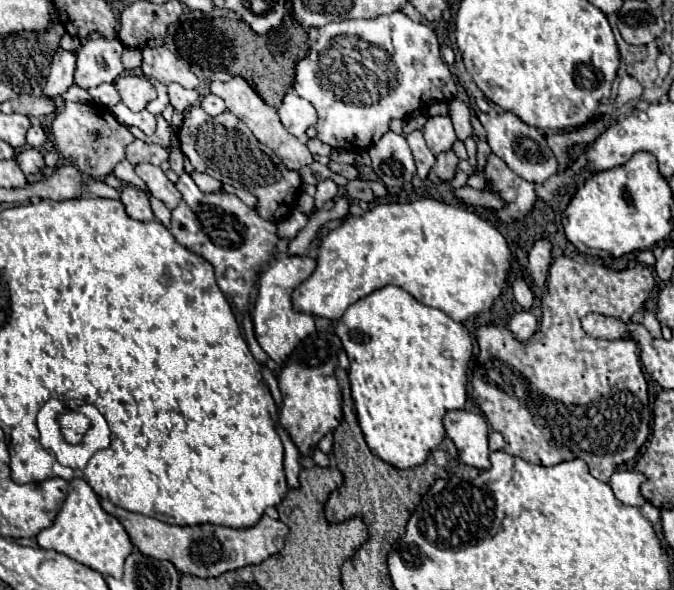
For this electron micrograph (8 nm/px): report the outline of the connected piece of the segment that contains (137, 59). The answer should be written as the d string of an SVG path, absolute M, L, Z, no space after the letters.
M126 49L124 55L122 55L122 63L124 63L124 69L126 69L126 71L134 71L136 67L140 67L140 63L142 63L142 55L140 55L138 51L130 51L130 49Z

